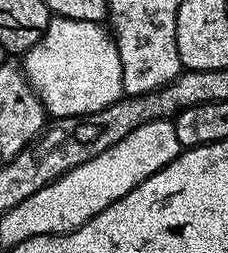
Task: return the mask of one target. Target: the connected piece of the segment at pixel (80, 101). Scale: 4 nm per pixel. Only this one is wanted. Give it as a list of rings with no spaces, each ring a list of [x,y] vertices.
[[[53,17],[42,40],[23,55],[22,69],[53,119],[102,112],[124,94],[115,37],[99,22]]]

